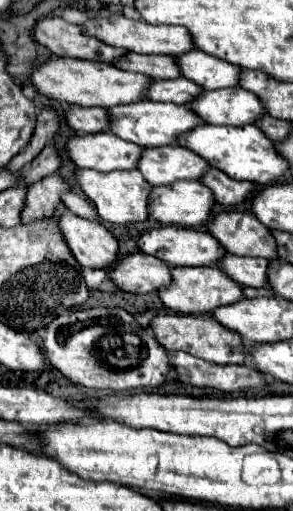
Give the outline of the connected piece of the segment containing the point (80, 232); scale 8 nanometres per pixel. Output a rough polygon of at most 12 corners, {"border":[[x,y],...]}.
{"border":[[64,212],[60,228],[82,266],[108,270],[118,240],[100,222]]}

